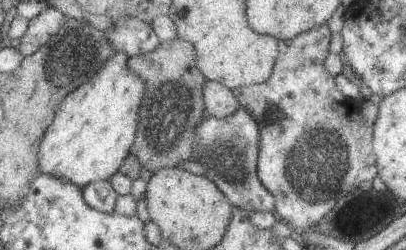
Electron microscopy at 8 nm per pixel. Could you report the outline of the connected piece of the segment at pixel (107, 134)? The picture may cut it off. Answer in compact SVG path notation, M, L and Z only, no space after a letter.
M116 52L94 77L64 100L53 126L42 140L40 172L67 179L81 188L110 180L124 167L136 143L145 81L129 71L130 56Z

